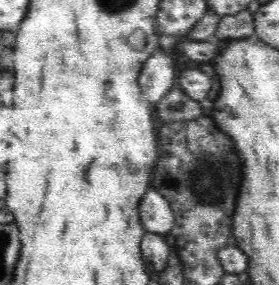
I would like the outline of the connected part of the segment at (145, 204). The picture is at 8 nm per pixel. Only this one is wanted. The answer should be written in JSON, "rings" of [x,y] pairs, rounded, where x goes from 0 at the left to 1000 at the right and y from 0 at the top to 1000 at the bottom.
{"rings":[[[541,656],[523,670],[495,744],[523,818],[595,832],[627,796],[620,737],[566,670]]]}

